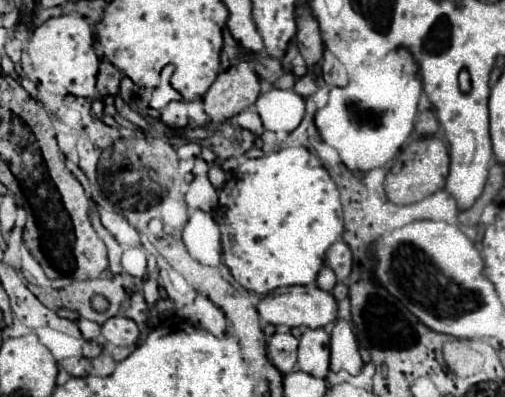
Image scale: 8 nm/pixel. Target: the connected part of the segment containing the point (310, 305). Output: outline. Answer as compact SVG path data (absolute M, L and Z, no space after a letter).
M286 286L286 288L276 288L274 292L270 292L268 296L262 296L258 306L256 306L260 320L262 322L270 322L274 326L308 326L308 328L324 328L326 324L334 322L338 318L338 302L336 298L314 286Z

